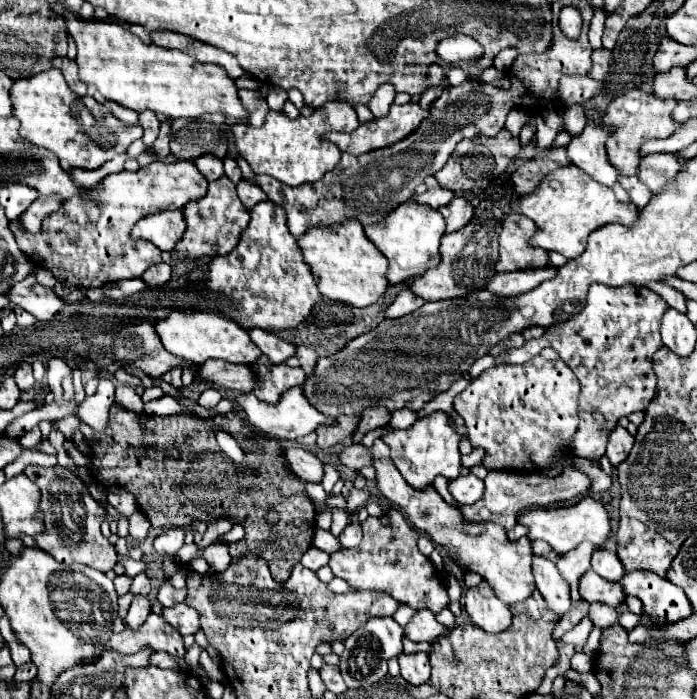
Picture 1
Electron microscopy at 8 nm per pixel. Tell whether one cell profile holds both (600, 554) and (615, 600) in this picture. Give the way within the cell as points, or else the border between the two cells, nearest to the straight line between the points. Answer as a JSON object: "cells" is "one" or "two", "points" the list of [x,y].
{"cells":"two","points":[[590,569],[593,569],[597,574],[599,574],[599,576],[602,576],[605,580],[611,582],[619,581]]}

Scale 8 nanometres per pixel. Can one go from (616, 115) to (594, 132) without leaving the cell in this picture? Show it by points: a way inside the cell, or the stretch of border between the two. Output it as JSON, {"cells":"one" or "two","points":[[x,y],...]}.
{"cells":"two","points":[[601,119],[603,124],[610,130],[607,143],[605,144],[608,159],[620,175]]}

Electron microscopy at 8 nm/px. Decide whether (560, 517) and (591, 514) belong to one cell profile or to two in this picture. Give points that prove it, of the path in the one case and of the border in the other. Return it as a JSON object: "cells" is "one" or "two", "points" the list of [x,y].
{"cells":"one","points":[[578,521]]}

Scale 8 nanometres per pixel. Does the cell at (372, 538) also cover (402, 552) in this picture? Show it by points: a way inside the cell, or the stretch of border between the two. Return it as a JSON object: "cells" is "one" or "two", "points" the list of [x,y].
{"cells":"one","points":[[393,547]]}

